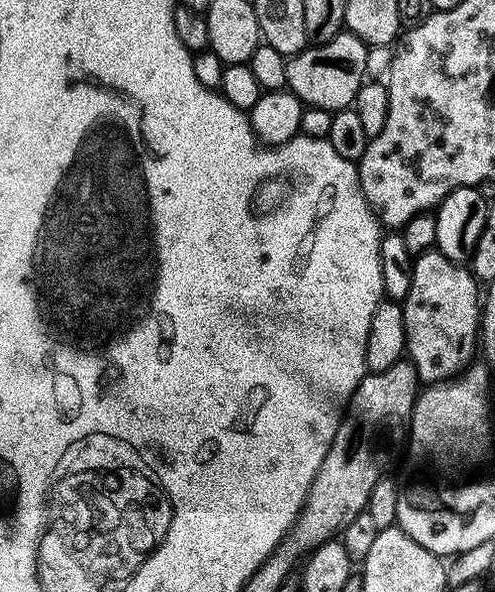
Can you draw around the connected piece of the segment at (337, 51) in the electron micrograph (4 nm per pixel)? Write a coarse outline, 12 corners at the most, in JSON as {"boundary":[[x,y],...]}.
{"boundary":[[340,32],[287,58],[304,107],[354,107],[369,48]]}

